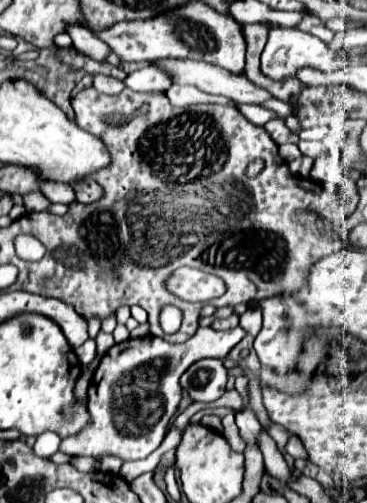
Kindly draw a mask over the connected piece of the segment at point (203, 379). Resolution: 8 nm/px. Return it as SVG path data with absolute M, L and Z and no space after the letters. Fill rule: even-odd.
M198 360L184 372L180 384L192 400L212 398L208 402L214 402L226 392L226 368L222 360Z

